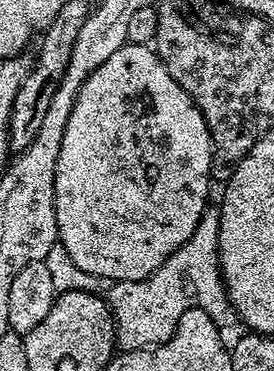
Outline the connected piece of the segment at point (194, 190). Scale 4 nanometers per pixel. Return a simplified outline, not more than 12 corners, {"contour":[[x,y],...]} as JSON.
{"contour":[[150,44],[73,103],[58,244],[153,275],[212,200],[209,127]]}

